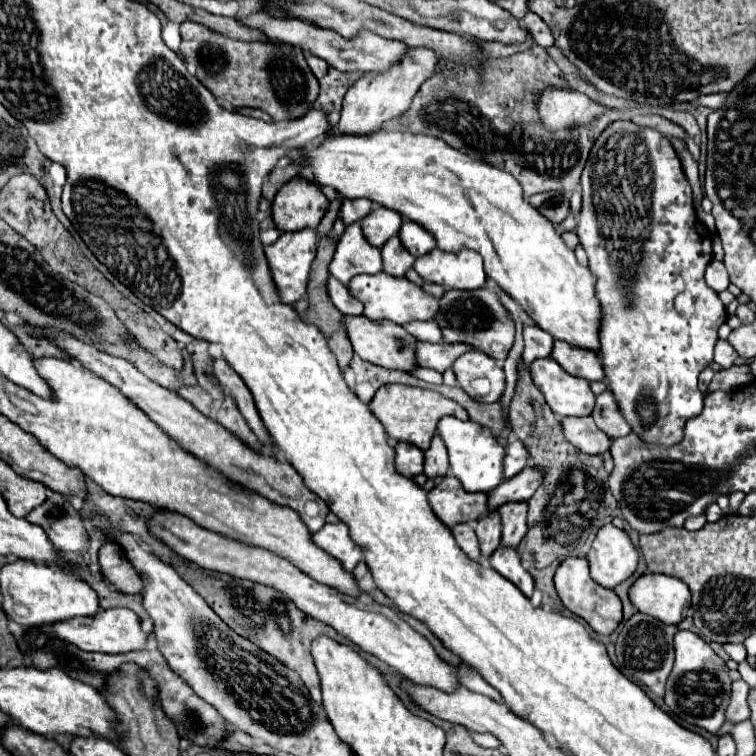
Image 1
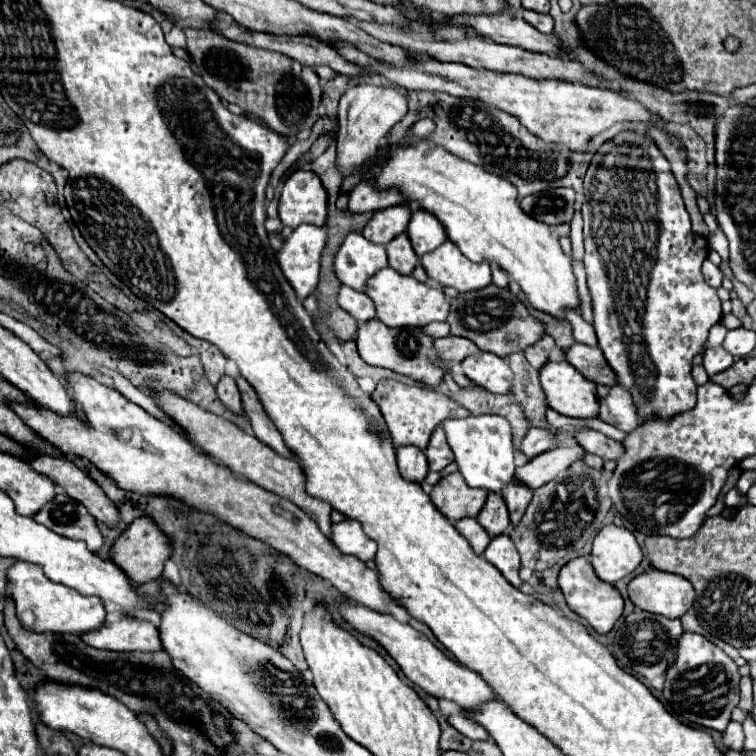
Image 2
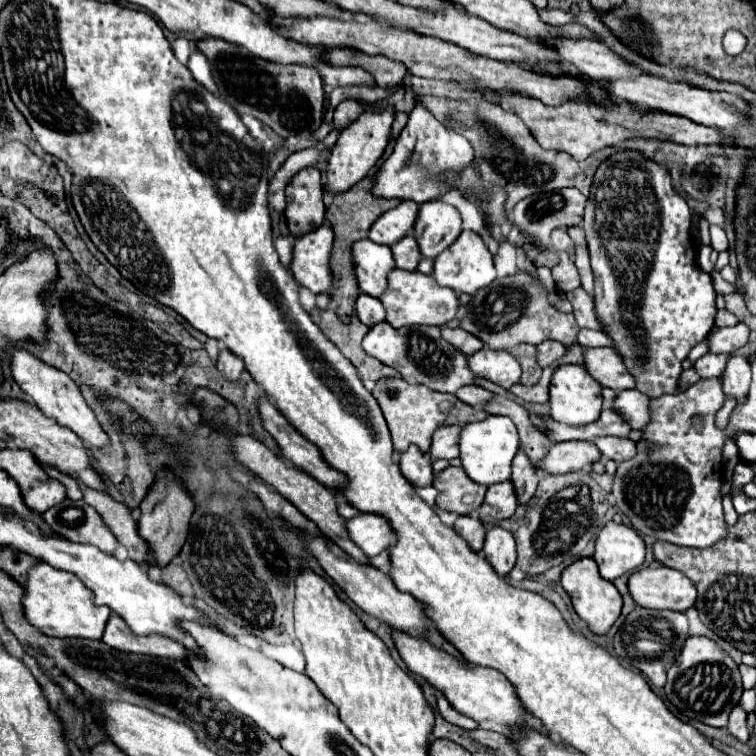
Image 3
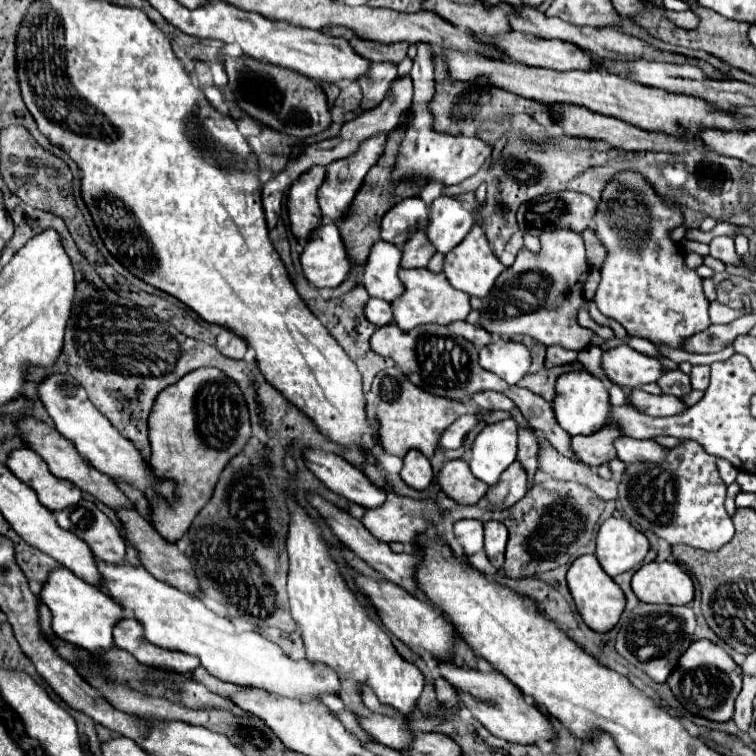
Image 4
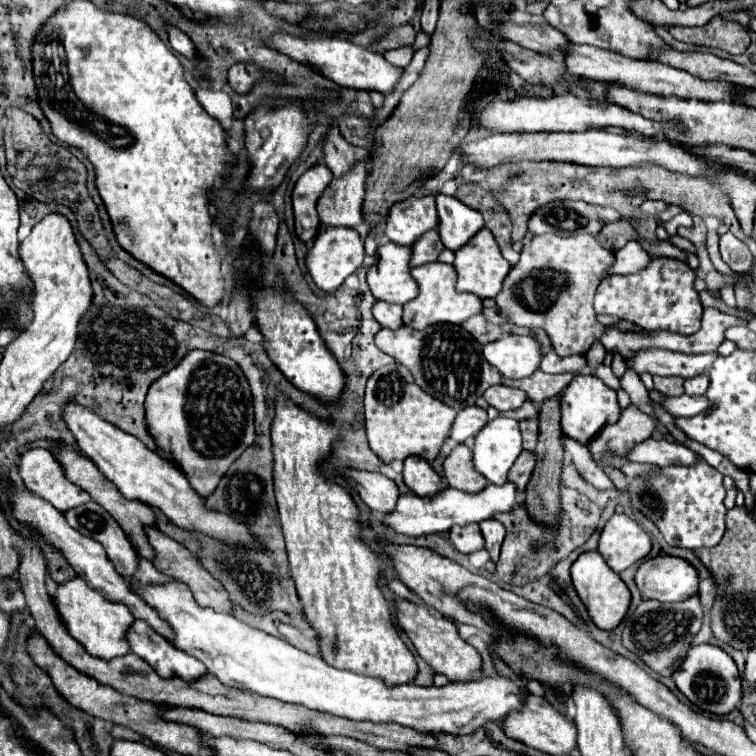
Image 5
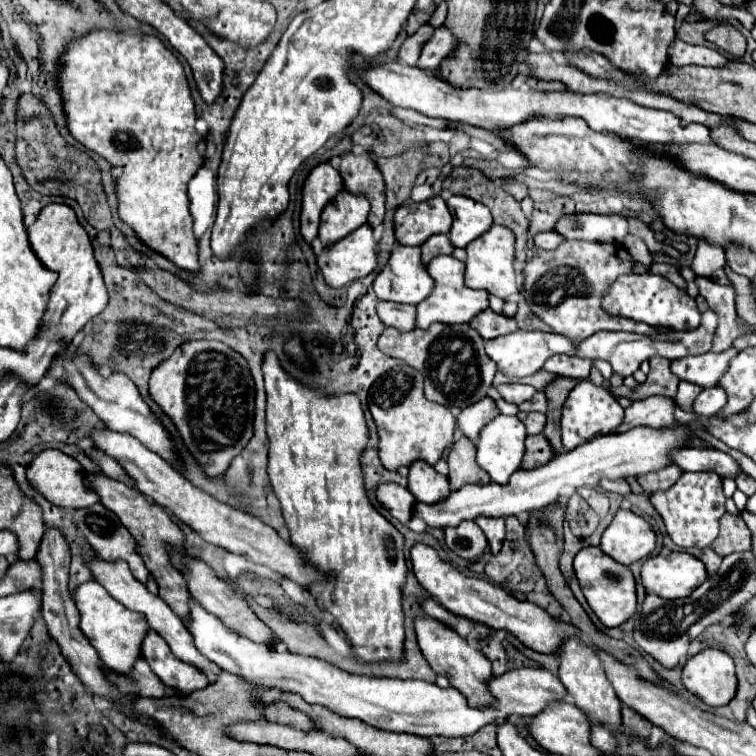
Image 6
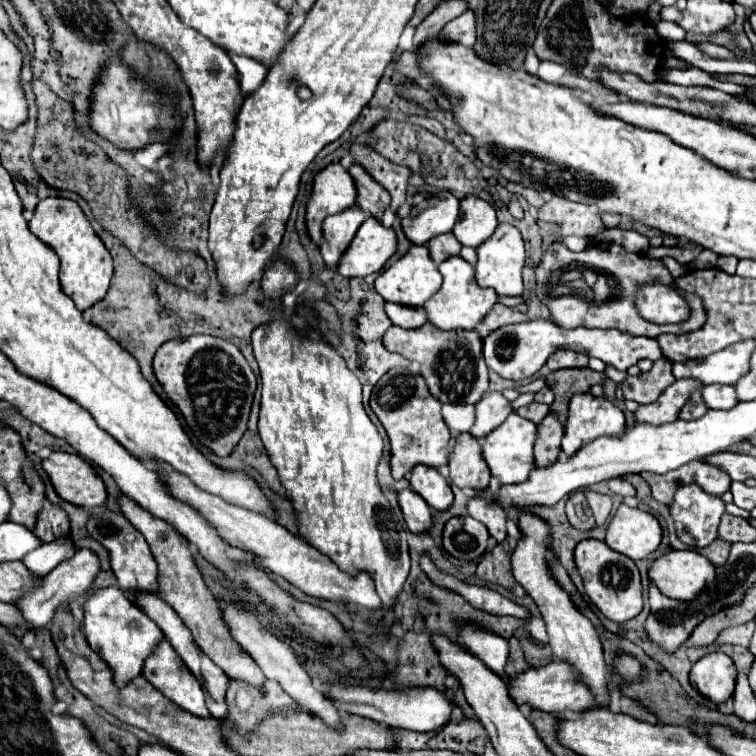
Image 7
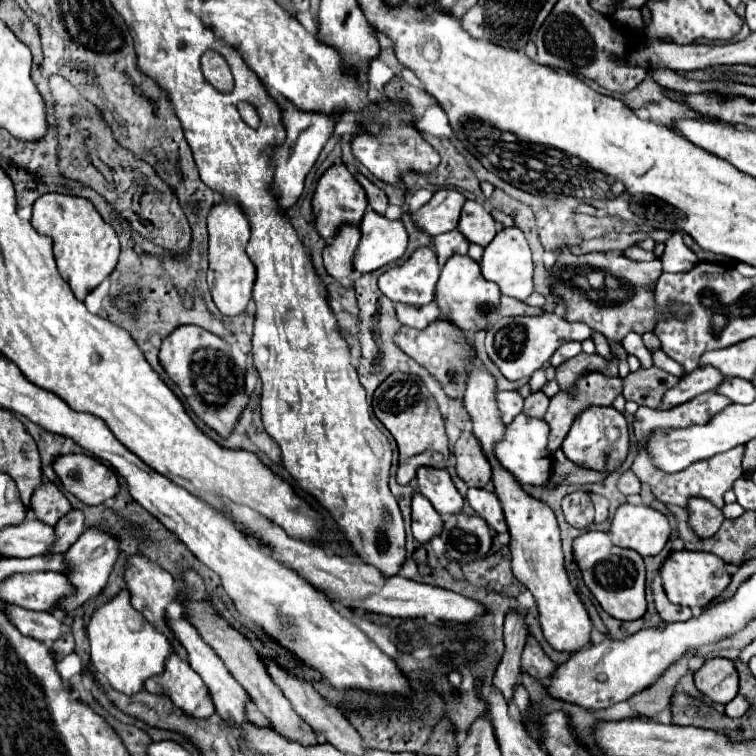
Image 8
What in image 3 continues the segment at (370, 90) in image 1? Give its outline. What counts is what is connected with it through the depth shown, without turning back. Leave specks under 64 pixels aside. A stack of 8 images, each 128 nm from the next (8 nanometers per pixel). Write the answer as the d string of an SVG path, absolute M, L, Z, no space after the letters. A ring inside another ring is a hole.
M366 104L364 114L352 122L348 128L342 130L332 156L328 160L328 168L326 168L326 176L324 176L324 194L330 196L338 196L342 192L346 192L350 186L354 186L356 182L360 182L370 170L374 170L386 150L386 144L390 140L390 128L392 128L392 120L394 120L394 106L386 106L384 110L374 110L370 104Z

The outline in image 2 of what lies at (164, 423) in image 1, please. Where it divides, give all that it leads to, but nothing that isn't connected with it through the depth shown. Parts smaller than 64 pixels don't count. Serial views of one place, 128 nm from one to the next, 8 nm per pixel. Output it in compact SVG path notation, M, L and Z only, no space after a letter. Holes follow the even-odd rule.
M156 388L156 392L158 392L158 398L160 398L162 410L176 424L180 424L184 428L184 432L188 434L190 442L200 446L216 462L228 466L238 476L262 486L268 492L274 492L274 494L282 496L282 498L294 502L298 508L302 508L318 524L318 528L322 530L324 536L328 536L328 538L332 536L332 520L330 520L332 506L328 502L322 502L322 500L318 500L318 498L314 498L314 496L310 496L306 492L306 474L304 474L302 466L296 460L284 458L284 456L272 452L272 448L268 448L264 442L256 440L256 436L250 436L250 434L242 432L230 420L224 420L224 418L220 418L216 414L210 414L210 412L198 408L196 404L180 398L174 392L168 392L168 390L162 390L162 388Z

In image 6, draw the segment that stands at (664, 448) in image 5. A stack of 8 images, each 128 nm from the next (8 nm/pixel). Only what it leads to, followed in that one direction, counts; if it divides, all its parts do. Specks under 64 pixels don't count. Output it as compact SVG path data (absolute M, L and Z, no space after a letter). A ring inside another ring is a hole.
M684 448L684 452L676 452L676 464L684 472L716 472L722 478L736 478L742 468L740 464L726 452L710 450L710 448Z

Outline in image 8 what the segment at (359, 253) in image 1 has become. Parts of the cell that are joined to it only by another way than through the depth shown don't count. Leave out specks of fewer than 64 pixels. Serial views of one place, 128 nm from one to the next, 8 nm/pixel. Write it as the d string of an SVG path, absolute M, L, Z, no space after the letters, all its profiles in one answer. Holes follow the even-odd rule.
M418 248L400 266L388 268L378 286L392 302L404 302L412 306L424 306L434 300L434 288L440 276L436 252L430 248Z

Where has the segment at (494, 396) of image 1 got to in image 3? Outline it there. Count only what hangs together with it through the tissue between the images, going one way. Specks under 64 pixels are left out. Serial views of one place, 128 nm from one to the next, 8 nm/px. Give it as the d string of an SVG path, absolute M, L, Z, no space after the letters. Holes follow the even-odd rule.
M484 346L480 352L472 354L468 360L468 366L478 376L482 376L506 390L510 386L514 386L522 374L520 362L508 350L492 350L488 346Z

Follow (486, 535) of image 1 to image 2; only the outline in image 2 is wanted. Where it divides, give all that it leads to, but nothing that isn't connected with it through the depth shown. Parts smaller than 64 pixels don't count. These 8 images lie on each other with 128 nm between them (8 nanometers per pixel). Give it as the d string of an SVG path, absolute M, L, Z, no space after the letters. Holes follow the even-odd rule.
M490 492L486 504L480 510L480 514L478 514L476 520L480 522L480 526L490 536L504 534L510 528L510 512L508 512L508 508L504 504L504 498L498 492Z

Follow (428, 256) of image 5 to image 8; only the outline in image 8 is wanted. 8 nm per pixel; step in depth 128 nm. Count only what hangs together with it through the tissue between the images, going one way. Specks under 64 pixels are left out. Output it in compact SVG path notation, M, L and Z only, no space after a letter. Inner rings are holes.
M452 230L440 236L434 236L434 246L436 246L436 256L438 256L438 264L444 266L446 260L454 254L468 254L470 242L466 240L466 236L460 230Z

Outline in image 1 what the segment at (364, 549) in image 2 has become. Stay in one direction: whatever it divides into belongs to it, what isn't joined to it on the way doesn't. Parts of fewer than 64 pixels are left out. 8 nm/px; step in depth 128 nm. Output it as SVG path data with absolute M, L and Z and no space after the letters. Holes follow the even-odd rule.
M344 522L326 524L320 532L312 534L312 540L338 558L348 572L352 572L354 566L364 558L364 548L350 538L348 526Z

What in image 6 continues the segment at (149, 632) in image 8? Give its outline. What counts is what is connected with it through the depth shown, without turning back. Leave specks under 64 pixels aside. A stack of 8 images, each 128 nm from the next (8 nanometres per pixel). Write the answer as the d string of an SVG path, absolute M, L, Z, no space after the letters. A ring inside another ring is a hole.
M86 582L74 592L74 602L80 612L80 630L90 640L90 644L98 650L106 668L116 672L130 672L142 652L142 640L146 638L150 626L140 612L128 610L124 604L114 600L104 586L98 582Z

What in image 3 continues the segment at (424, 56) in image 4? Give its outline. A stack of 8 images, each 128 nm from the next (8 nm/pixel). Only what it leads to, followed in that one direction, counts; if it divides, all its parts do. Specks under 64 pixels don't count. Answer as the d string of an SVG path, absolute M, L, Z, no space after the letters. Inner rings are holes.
M418 100L412 114L408 116L408 124L398 136L392 156L386 158L380 166L380 172L374 184L374 194L384 196L384 198L414 200L418 204L436 200L436 198L442 198L452 188L456 188L460 174L472 162L474 162L472 144L464 136L440 124L434 118L434 114L426 110L422 102Z

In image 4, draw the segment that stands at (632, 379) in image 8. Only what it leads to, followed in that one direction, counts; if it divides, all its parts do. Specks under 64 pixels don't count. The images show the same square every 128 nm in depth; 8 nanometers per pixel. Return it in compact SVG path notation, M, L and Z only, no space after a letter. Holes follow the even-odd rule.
M588 346L578 354L578 362L584 366L584 370L588 370L590 374L598 376L598 378L606 378L604 370L602 370L602 350L598 346ZM670 370L670 372L666 372L666 374L658 380L658 386L662 388L664 394L672 394L672 396L678 396L678 398L686 396L688 392L692 392L692 388L690 388L690 378L688 378L684 372L680 372L680 370Z

